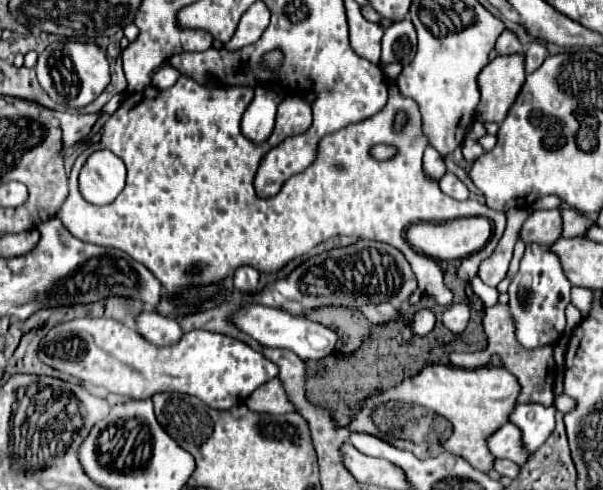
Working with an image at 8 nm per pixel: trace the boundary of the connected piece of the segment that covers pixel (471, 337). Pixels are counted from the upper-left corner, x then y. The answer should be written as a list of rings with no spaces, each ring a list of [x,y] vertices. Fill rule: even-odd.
[[[455,291],[455,297],[463,297],[463,301],[467,301],[467,303],[469,303],[469,299],[471,299],[471,309],[473,309],[473,313],[471,313],[471,321],[469,321],[469,325],[467,325],[467,333],[453,335],[453,333],[451,333],[449,329],[445,329],[445,325],[441,323],[441,313],[445,311],[445,307],[439,307],[433,299],[429,299],[427,305],[425,305],[425,301],[423,301],[423,305],[419,305],[419,307],[431,309],[431,311],[435,313],[435,317],[437,317],[435,329],[433,329],[431,333],[427,333],[425,337],[415,335],[415,333],[411,331],[411,323],[409,323],[411,315],[409,315],[407,309],[405,309],[405,311],[403,311],[405,315],[403,315],[399,321],[373,327],[369,339],[363,343],[363,347],[361,347],[357,353],[353,353],[353,355],[337,355],[337,357],[331,361],[331,369],[325,369],[325,375],[323,375],[323,377],[313,377],[313,379],[309,381],[307,393],[309,393],[309,395],[315,395],[315,399],[323,399],[323,403],[327,403],[327,407],[335,407],[335,415],[339,415],[339,423],[345,423],[345,425],[347,425],[349,419],[351,419],[351,413],[349,413],[351,403],[353,403],[353,407],[355,407],[355,405],[361,405],[361,401],[363,401],[365,397],[369,397],[371,393],[375,393],[375,391],[385,391],[385,389],[389,389],[389,387],[395,387],[395,385],[399,385],[403,379],[415,377],[415,375],[417,375],[423,367],[427,367],[427,365],[433,365],[433,363],[447,365],[451,351],[481,351],[481,349],[485,349],[485,347],[487,347],[487,337],[485,337],[485,333],[483,333],[483,323],[481,323],[481,321],[483,321],[483,309],[485,309],[483,303],[481,303],[479,297],[475,297],[471,291]]]

